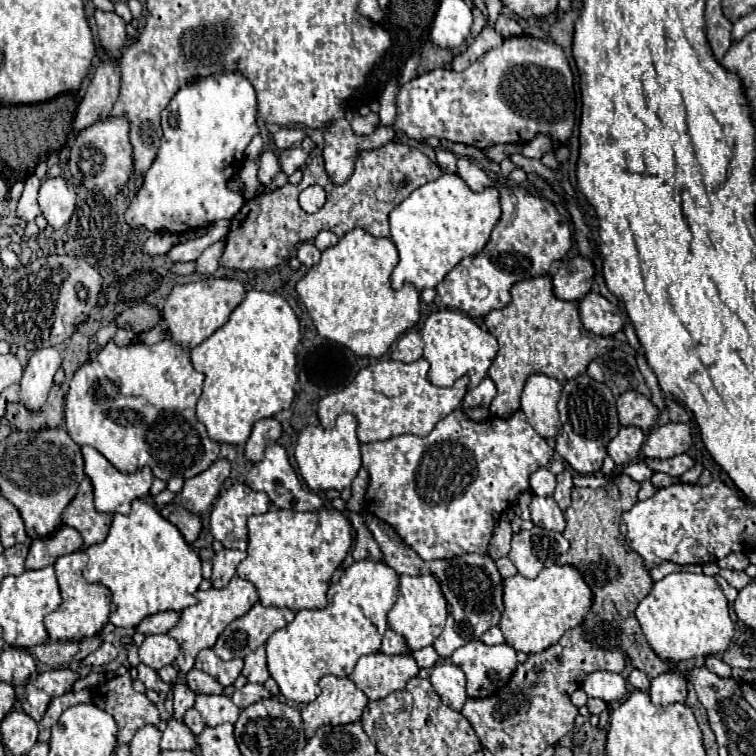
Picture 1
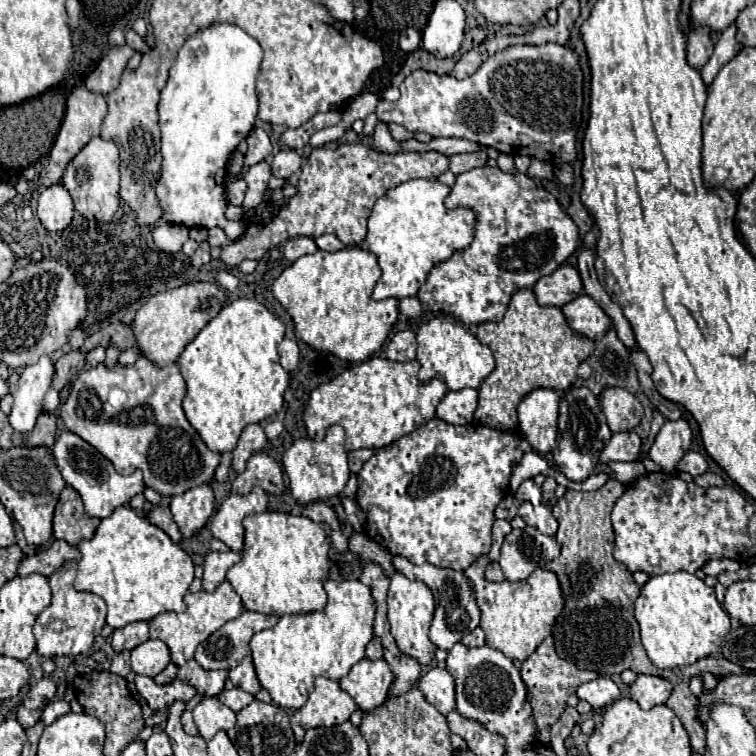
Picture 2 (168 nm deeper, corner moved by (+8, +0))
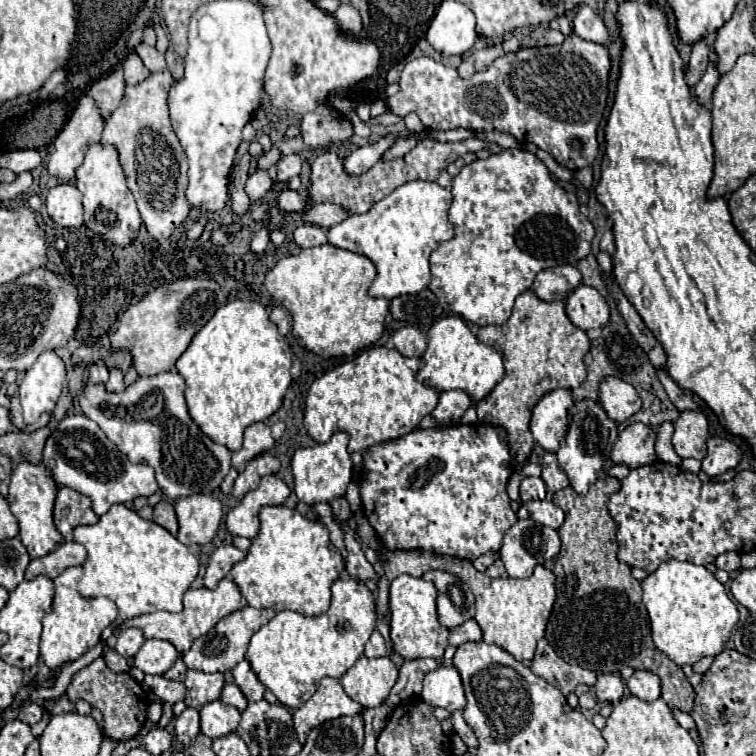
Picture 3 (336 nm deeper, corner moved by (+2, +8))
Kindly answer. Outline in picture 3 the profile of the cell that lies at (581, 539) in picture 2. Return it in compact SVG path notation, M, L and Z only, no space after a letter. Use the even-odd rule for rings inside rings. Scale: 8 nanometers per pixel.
M600 477L586 495L578 495L572 487L554 493L554 503L564 509L566 519L558 529L562 551L554 559L558 599L546 625L546 639L556 653L574 665L582 665L596 673L614 673L626 665L646 669L660 677L662 699L684 713L694 707L694 689L690 687L682 667L674 665L662 651L652 645L650 621L642 603L642 587L630 573L630 567L616 559L618 525L608 513L608 501L620 491L616 477Z

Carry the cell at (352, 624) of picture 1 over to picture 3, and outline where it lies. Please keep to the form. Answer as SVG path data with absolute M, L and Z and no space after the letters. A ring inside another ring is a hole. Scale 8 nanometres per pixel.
M336 579L332 583L332 605L322 615L302 615L296 611L280 611L276 617L262 625L250 639L246 659L250 661L258 679L278 697L278 701L290 709L302 707L316 691L322 677L342 677L364 655L364 645L376 627L376 603L370 589L358 579Z

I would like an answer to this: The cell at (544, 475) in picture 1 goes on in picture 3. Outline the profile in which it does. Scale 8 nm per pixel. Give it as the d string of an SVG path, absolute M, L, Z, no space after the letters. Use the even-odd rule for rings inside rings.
M526 477L520 485L520 497L522 501L530 501L530 499L540 499L546 493L544 489L544 481L540 477Z

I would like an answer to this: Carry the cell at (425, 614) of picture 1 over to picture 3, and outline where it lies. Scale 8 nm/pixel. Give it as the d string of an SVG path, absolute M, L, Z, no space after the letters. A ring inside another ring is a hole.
M398 575L390 583L390 617L392 645L402 659L440 659L444 655L444 649L448 647L448 629L442 627L436 619L436 589L432 581L424 581L422 577Z

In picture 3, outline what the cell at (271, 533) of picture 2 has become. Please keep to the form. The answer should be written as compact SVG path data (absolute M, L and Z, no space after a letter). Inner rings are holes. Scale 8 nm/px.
M284 505L260 509L260 531L246 557L230 571L250 607L292 609L302 615L320 615L330 607L330 585L344 569L344 559L328 539L322 521L306 519Z

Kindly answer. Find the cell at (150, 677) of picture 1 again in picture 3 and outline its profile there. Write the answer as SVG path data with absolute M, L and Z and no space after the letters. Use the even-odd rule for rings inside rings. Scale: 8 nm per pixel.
M146 675L144 683L152 689L154 695L158 695L162 701L174 705L176 701L182 701L186 697L186 687L182 681L164 679L162 675Z

